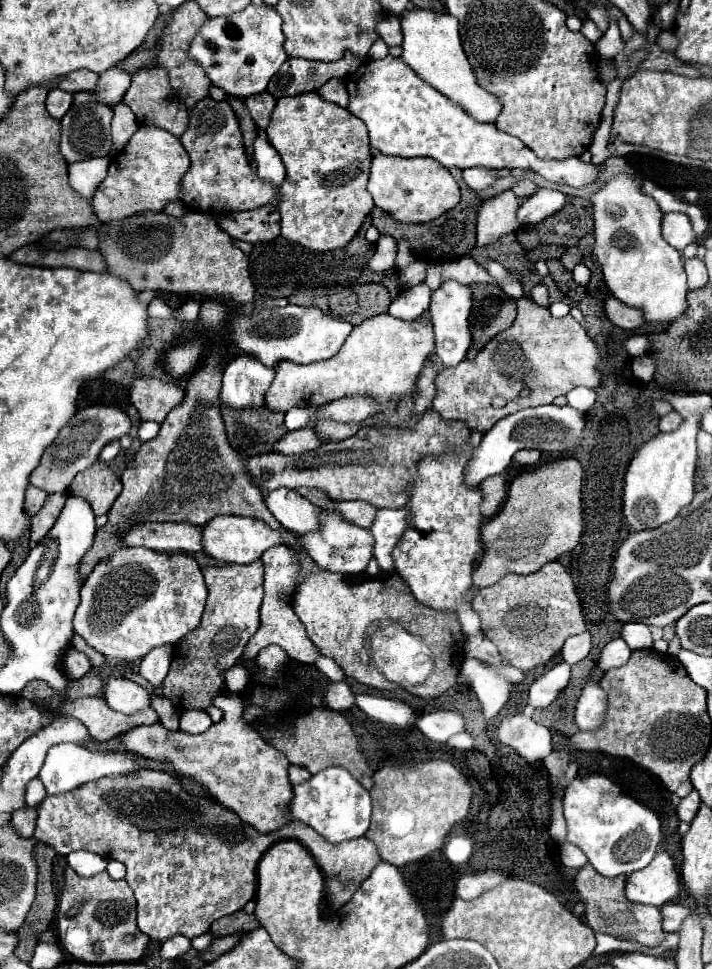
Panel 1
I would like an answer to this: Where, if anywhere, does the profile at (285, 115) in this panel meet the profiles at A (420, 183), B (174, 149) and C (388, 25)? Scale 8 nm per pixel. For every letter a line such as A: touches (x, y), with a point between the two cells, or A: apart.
A: touches (368, 180)
B: apart
C: apart

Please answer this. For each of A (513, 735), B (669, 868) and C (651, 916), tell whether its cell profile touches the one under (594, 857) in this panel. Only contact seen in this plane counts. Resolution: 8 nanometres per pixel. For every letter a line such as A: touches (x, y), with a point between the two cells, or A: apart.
A: apart
B: touches (648, 864)
C: touches (605, 875)

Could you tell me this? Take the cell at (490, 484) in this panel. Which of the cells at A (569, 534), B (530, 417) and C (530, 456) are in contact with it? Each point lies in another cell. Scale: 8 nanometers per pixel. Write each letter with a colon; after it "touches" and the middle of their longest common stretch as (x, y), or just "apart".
A: touches (502, 504)
B: touches (490, 476)
C: apart

